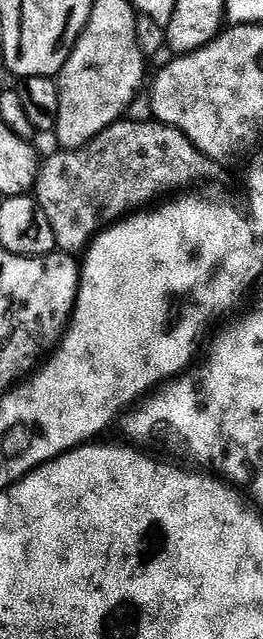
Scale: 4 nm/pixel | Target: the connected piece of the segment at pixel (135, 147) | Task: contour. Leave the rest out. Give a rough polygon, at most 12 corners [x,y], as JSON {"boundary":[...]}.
{"boundary":[[165,122],[108,126],[43,159],[34,197],[68,242],[110,196],[148,196],[202,170]]}

